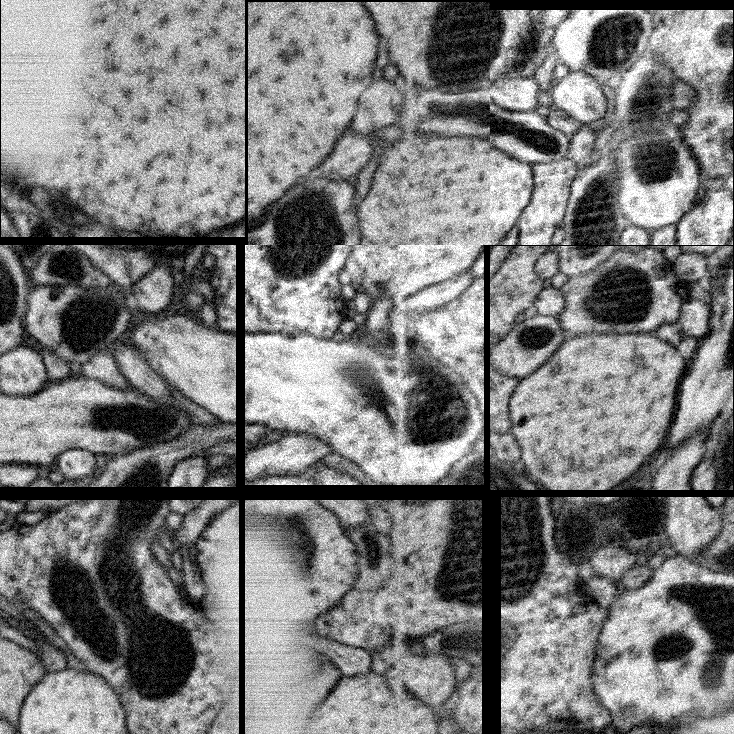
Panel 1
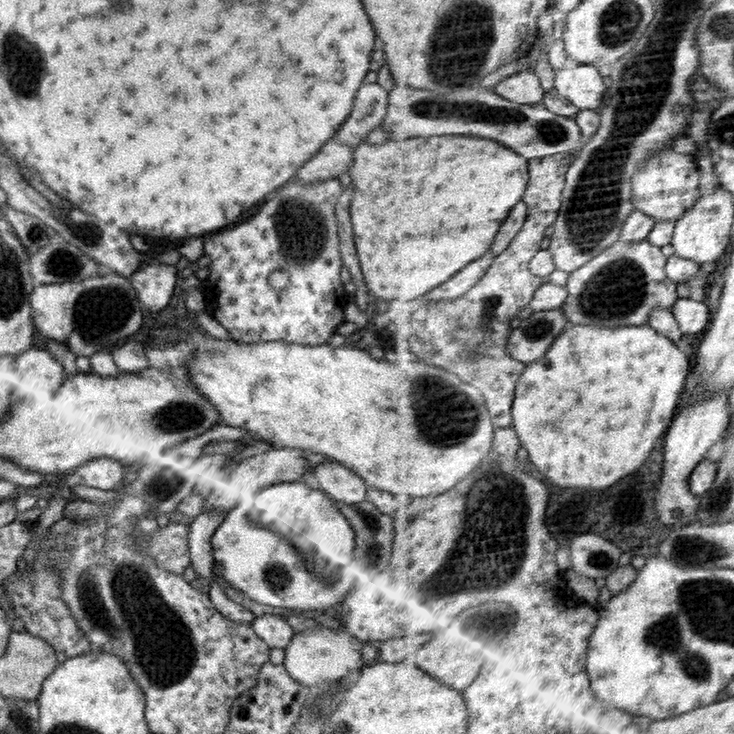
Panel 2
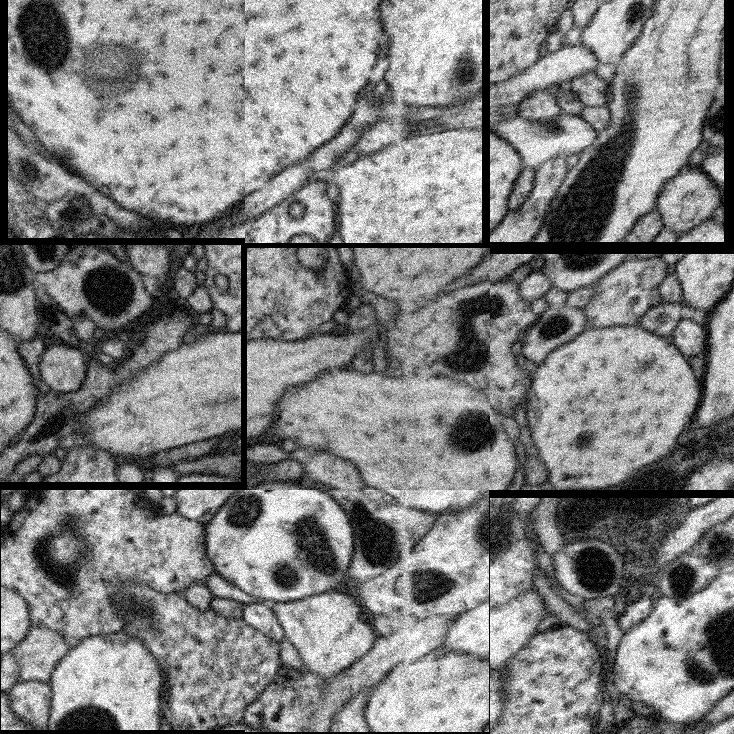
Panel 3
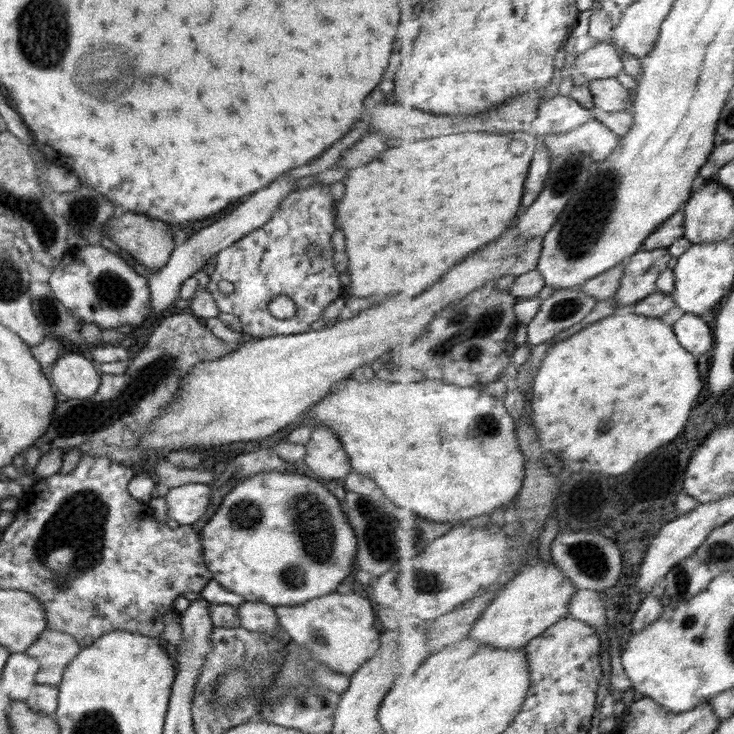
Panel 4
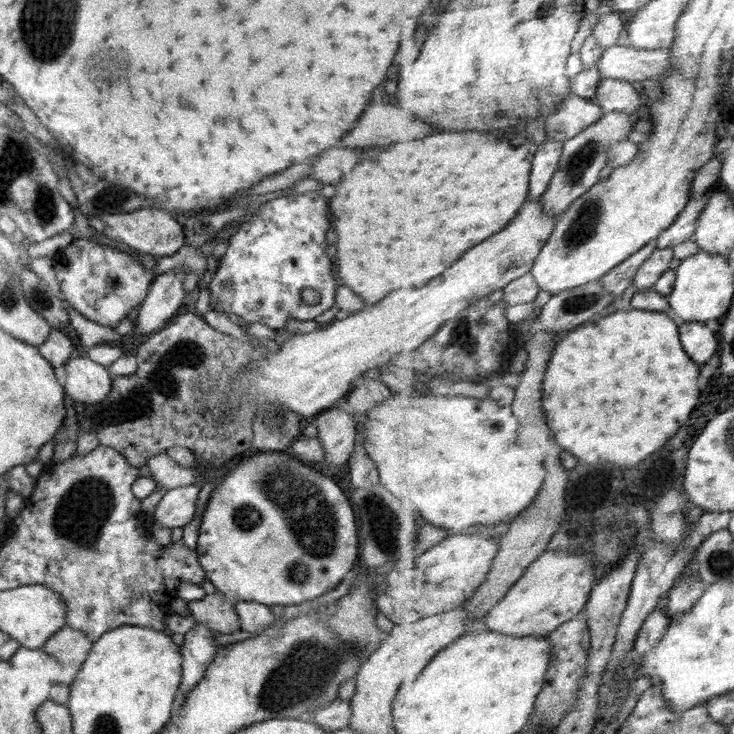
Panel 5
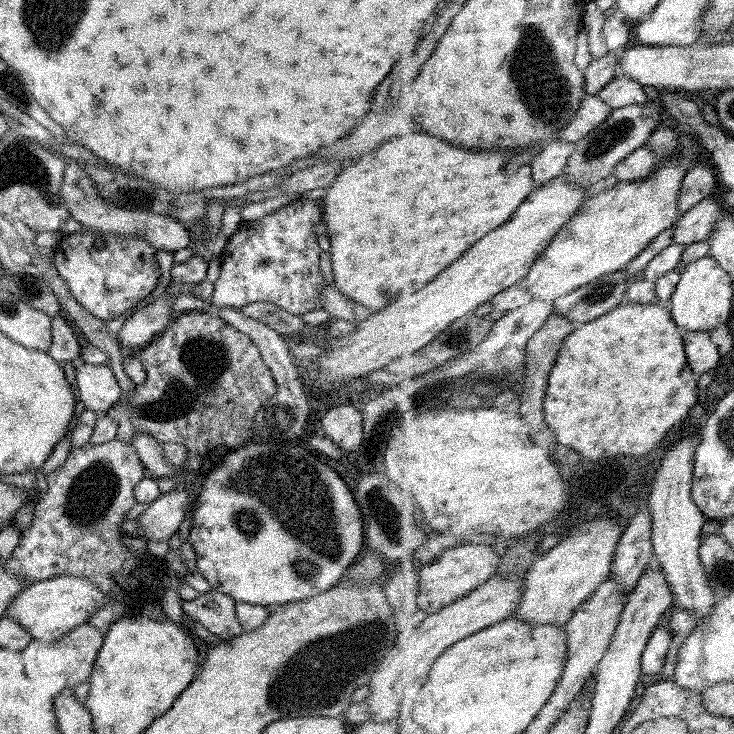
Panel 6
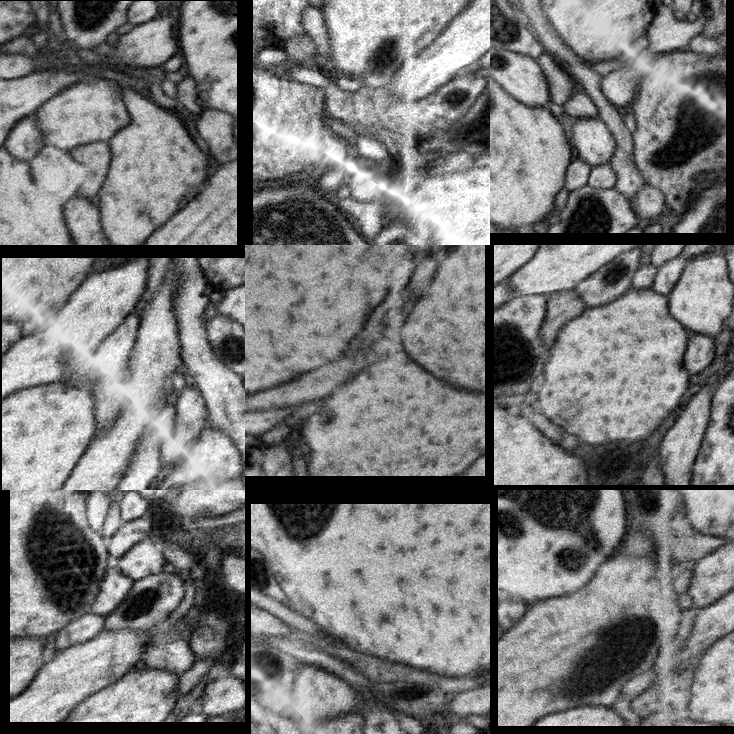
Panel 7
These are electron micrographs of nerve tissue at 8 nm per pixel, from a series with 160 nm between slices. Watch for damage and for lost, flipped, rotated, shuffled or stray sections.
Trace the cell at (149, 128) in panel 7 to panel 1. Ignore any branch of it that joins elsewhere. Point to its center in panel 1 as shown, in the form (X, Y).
(72, 727)

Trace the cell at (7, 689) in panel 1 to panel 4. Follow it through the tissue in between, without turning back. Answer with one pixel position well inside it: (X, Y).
(54, 650)

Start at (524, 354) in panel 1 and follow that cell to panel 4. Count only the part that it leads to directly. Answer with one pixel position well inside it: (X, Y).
(570, 307)

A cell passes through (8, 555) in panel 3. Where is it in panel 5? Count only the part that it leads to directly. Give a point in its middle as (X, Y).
(80, 534)

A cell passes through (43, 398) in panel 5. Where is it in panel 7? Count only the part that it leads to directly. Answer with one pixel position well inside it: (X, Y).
(505, 161)

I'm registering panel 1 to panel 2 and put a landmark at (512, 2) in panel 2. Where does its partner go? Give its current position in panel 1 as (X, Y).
(516, 14)

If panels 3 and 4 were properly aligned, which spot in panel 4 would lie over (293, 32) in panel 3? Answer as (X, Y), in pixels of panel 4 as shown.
(301, 34)

